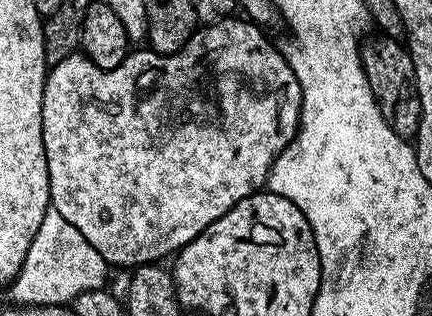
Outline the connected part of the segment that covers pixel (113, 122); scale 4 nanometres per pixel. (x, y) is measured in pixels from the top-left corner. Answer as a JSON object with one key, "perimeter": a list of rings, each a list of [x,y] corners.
{"perimeter":[[[226,19],[218,21],[215,25],[207,25],[198,28],[196,33],[191,35],[189,42],[178,51],[178,53],[155,53],[148,47],[141,47],[138,51],[130,52],[128,57],[123,59],[123,63],[119,63],[119,67],[114,69],[101,69],[95,63],[91,63],[88,57],[84,55],[74,55],[63,59],[58,65],[52,66],[48,70],[45,78],[45,90],[43,91],[43,147],[47,155],[47,175],[49,176],[49,200],[55,211],[59,211],[68,223],[76,228],[83,235],[87,242],[99,251],[99,255],[103,257],[109,267],[136,267],[139,265],[152,265],[160,262],[160,257],[172,258],[187,243],[195,240],[203,230],[211,223],[215,223],[215,219],[219,219],[223,215],[227,215],[227,211],[231,211],[231,207],[235,207],[243,199],[247,199],[252,193],[258,192],[269,180],[269,168],[273,165],[273,161],[281,154],[289,144],[293,142],[293,138],[297,135],[297,127],[301,124],[301,88],[295,79],[295,75],[291,71],[286,54],[281,54],[267,38],[264,37],[262,26],[253,24],[248,19]]]}

